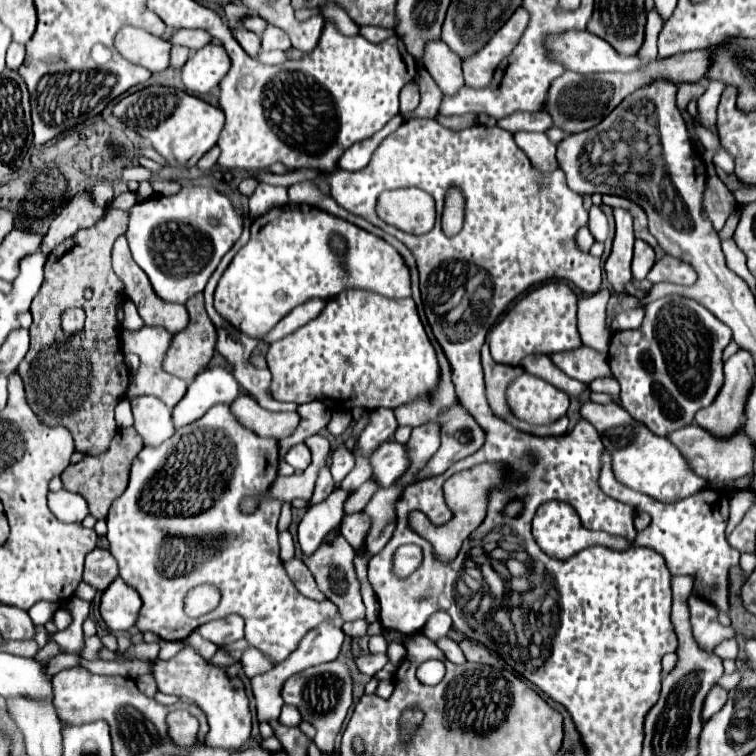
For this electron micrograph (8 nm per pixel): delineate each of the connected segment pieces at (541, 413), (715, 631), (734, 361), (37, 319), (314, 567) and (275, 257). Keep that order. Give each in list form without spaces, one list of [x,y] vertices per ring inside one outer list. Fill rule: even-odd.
[[[527,372],[507,386],[505,398],[519,420],[539,426],[559,420],[569,408],[569,396],[563,390]]]
[[[691,594],[687,604],[691,610],[693,636],[701,648],[713,650],[713,646],[717,646],[723,638],[735,636],[735,630],[731,626],[719,624],[719,620],[717,620],[719,612],[717,612],[717,608],[713,608],[713,604],[709,606],[709,602],[699,598],[697,594]]]
[[[739,350],[725,362],[725,384],[717,394],[715,402],[709,408],[699,410],[695,422],[715,438],[729,438],[729,434],[737,434],[737,430],[741,432],[745,428],[745,414],[743,414],[745,402],[751,394],[753,382],[755,382],[753,357],[747,350]]]
[[[107,210],[97,226],[73,234],[47,256],[45,280],[31,304],[31,348],[19,364],[27,402],[41,422],[67,428],[73,434],[75,452],[89,456],[103,454],[117,434],[113,410],[125,398],[131,378],[123,362],[119,324],[115,320],[115,310],[123,300],[121,280],[113,274],[109,258],[113,242],[125,234],[127,222],[127,212]],[[85,288],[93,290],[91,300],[83,298]],[[73,306],[83,308],[87,320],[81,332],[69,336],[63,334],[59,318],[63,310]]]
[[[343,536],[335,538],[331,544],[321,544],[313,556],[309,556],[309,558],[303,556],[303,562],[311,570],[317,586],[337,606],[343,622],[353,622],[353,620],[365,618],[365,604],[359,594],[359,582],[357,582],[355,568],[353,568],[353,556],[355,556],[353,548],[349,546],[349,542],[345,542]]]
[[[285,204],[253,220],[251,238],[223,272],[213,306],[233,328],[261,340],[295,306],[309,298],[335,298],[347,288],[371,290],[385,298],[407,298],[411,296],[409,268],[383,238],[315,206]],[[333,236],[345,240],[343,254],[331,248]]]

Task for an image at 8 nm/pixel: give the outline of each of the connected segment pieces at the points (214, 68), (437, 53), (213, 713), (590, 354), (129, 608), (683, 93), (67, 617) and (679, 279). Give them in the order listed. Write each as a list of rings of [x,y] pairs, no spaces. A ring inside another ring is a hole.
[[[219,44],[197,50],[183,66],[183,84],[191,94],[207,94],[219,86],[231,68],[231,58]]]
[[[431,42],[425,50],[423,62],[445,96],[455,96],[459,92],[459,88],[463,86],[461,58],[453,54],[445,42]]]
[[[193,648],[181,650],[171,660],[153,660],[151,664],[153,664],[151,674],[157,680],[159,692],[175,694],[183,700],[189,700],[205,712],[207,722],[211,726],[205,738],[207,746],[235,752],[245,744],[245,740],[251,736],[251,710],[249,710],[249,698],[245,694],[245,686],[239,678],[229,678],[225,674],[225,668],[203,660]]]
[[[589,346],[551,354],[551,360],[555,362],[557,368],[561,368],[567,376],[575,380],[595,380],[603,376],[607,378],[613,376],[611,366],[609,366],[609,356]]]
[[[115,578],[101,598],[101,616],[111,630],[129,630],[135,626],[141,610],[141,598],[135,588]]]
[[[679,84],[677,86],[677,106],[679,106],[679,110],[685,110],[687,102],[691,98],[699,98],[701,92],[703,92],[703,84]]]
[[[59,606],[59,610],[55,612],[55,626],[57,630],[65,630],[71,624],[71,612],[65,606]]]
[[[665,254],[661,260],[655,262],[655,266],[651,268],[647,280],[649,280],[651,284],[671,282],[671,284],[691,286],[691,284],[697,280],[697,272],[693,270],[693,266],[681,262],[679,258],[673,258],[673,256]]]

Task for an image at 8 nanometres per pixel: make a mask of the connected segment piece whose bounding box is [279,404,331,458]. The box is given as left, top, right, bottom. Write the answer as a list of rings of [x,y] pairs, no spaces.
[[[301,404],[297,412],[299,412],[299,416],[301,416],[301,422],[299,422],[299,426],[295,428],[295,432],[293,432],[291,436],[287,436],[285,440],[281,440],[281,444],[279,444],[279,448],[281,448],[281,458],[283,458],[283,454],[285,454],[291,446],[295,446],[295,444],[303,442],[305,438],[317,434],[317,432],[319,432],[321,428],[325,428],[325,426],[329,424],[329,420],[331,420],[331,410],[329,410],[325,404]]]

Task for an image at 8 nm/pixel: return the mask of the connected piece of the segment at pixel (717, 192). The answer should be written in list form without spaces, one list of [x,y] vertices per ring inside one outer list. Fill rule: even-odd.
[[[709,164],[707,166],[707,188],[705,188],[705,216],[711,220],[713,228],[719,232],[733,210],[735,210],[735,198],[731,190],[717,176],[715,166]]]

